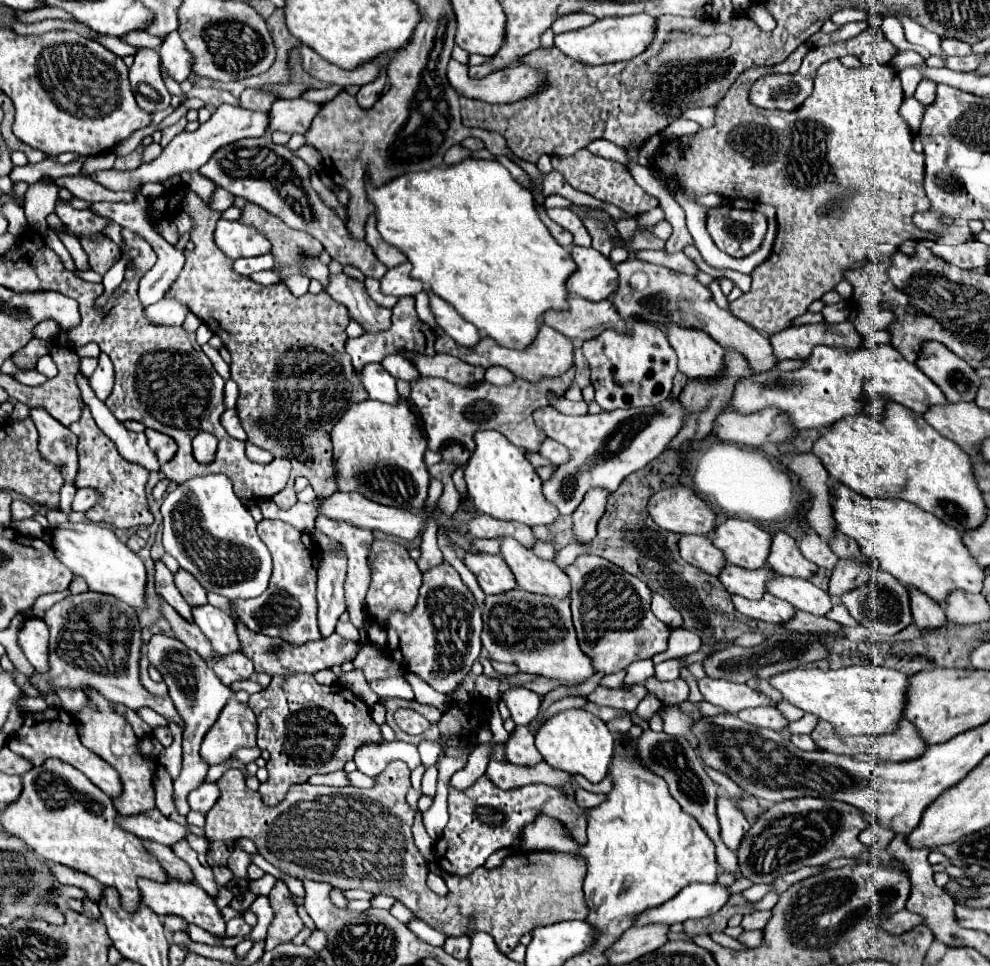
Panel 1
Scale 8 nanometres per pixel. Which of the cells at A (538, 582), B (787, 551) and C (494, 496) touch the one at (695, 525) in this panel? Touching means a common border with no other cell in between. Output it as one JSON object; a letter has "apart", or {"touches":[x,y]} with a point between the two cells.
{"A":"apart","B":"apart","C":"apart"}

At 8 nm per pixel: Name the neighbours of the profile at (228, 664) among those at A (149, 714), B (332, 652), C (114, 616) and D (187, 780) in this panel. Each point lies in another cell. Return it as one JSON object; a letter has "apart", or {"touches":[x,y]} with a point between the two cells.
{"A":"apart","B":{"touches":[250,659]},"C":"apart","D":{"touches":[217,675]}}

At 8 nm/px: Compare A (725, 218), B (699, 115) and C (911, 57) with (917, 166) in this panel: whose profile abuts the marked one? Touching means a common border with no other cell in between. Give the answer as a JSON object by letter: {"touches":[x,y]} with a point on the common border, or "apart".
{"A":{"touches":[761,212]},"B":{"touches":[714,119]},"C":{"touches":[893,66]}}

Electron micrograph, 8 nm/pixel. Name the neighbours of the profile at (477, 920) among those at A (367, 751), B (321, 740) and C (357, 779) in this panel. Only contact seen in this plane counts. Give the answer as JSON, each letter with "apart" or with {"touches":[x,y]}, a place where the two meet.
{"A":{"touches":[384,768]},"B":{"touches":[283,797]},"C":{"touches":[362,788]}}

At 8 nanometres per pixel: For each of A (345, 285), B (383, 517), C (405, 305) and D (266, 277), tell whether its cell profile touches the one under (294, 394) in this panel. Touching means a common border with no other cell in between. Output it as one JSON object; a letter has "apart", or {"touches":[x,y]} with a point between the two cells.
{"A":{"touches":[339,302]},"B":{"touches":[328,494]},"C":{"touches":[349,355]},"D":{"touches":[268,284]}}

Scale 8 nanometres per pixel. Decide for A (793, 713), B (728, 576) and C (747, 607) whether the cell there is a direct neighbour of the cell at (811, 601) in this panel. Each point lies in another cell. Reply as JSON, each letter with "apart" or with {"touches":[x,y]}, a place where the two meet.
{"A":"apart","B":{"touches":[767,580]},"C":{"touches":[782,599]}}

